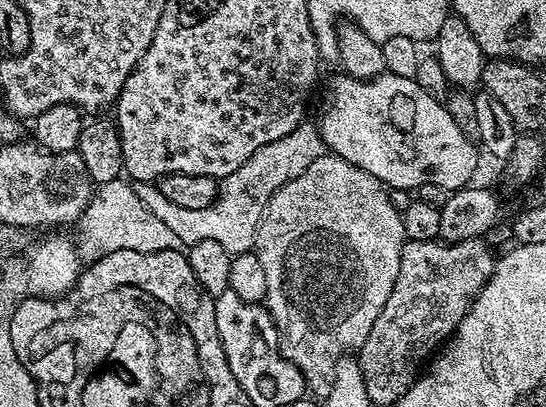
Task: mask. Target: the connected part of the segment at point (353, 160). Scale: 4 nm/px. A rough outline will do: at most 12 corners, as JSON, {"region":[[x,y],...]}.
{"region":[[338,73],[319,139],[389,189],[470,186],[478,144],[416,78]]}

